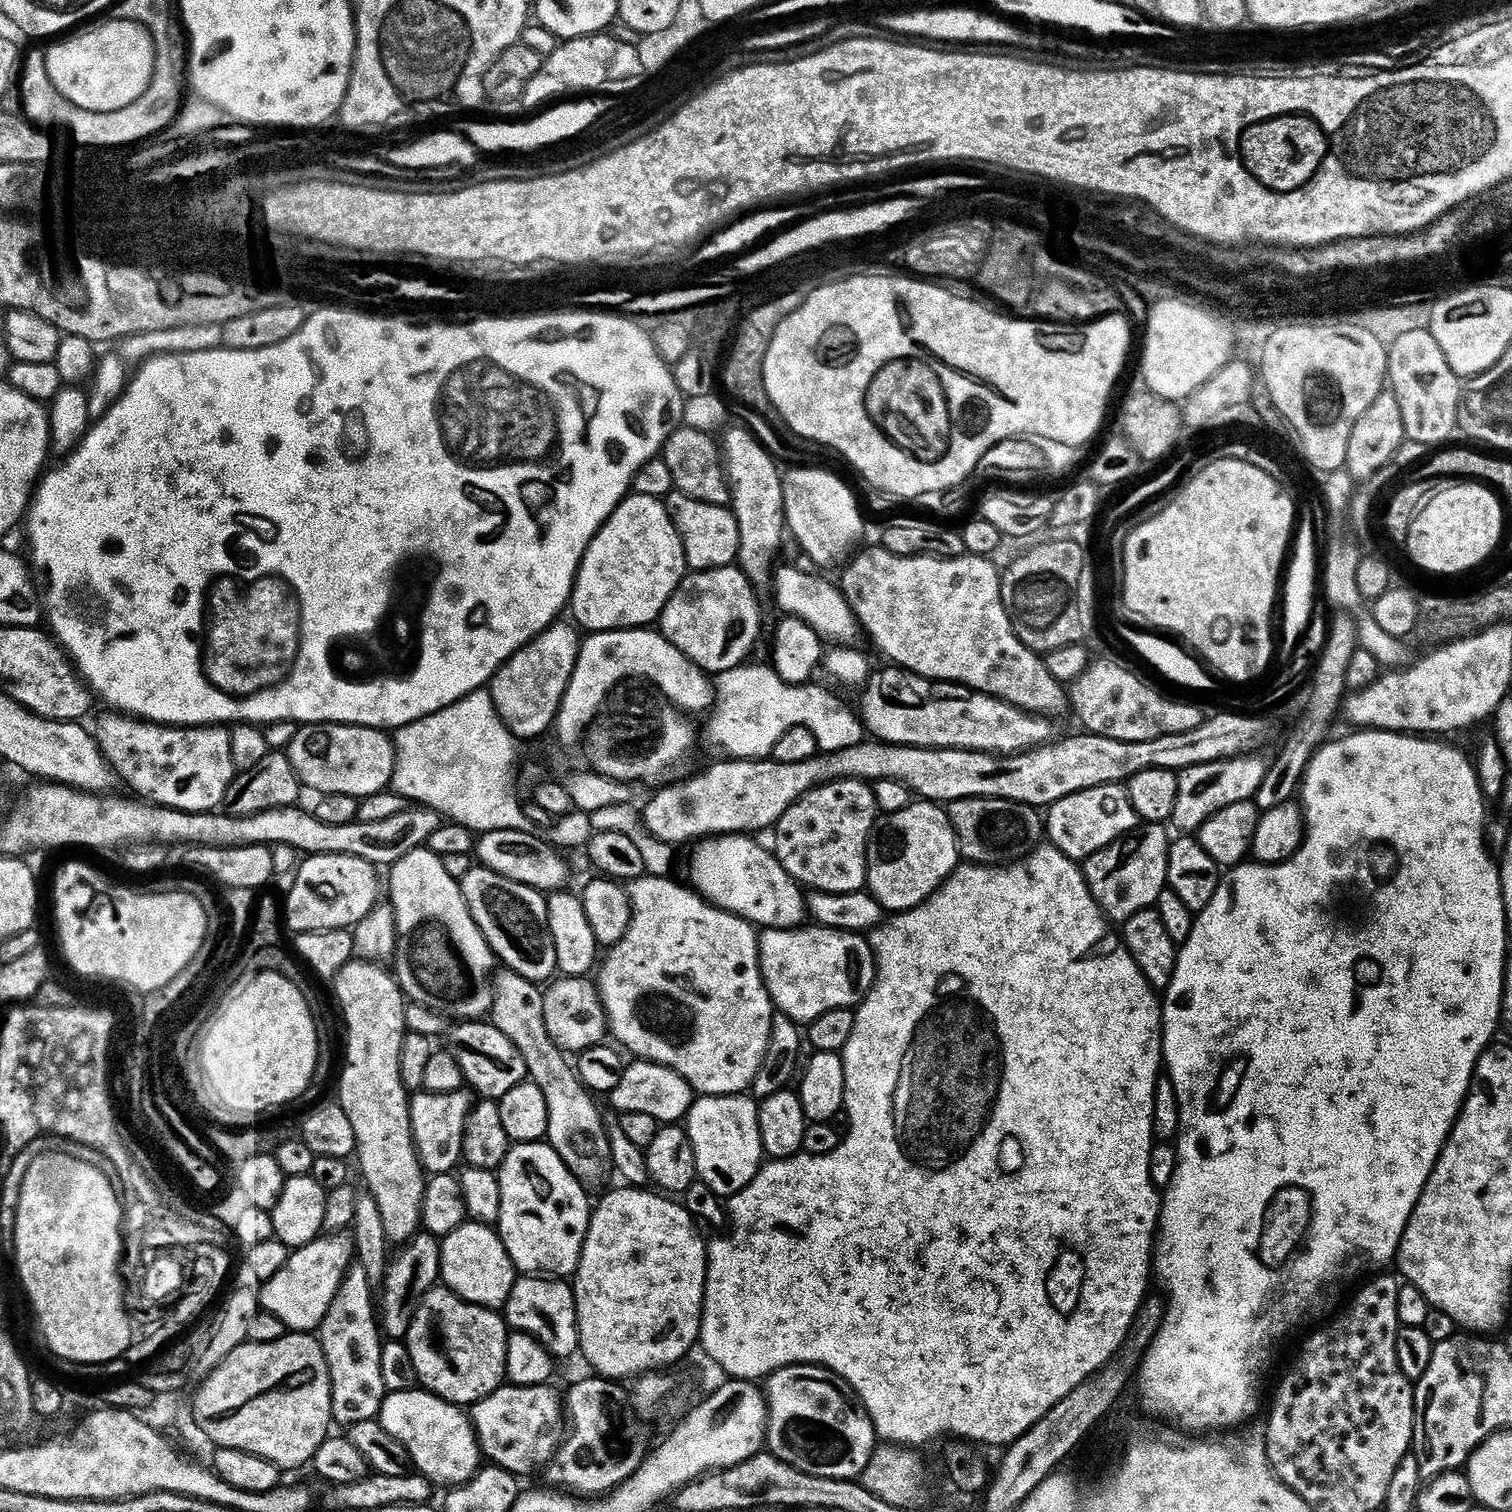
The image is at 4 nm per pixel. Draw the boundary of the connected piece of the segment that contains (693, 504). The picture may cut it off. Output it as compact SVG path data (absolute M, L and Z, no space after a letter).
M676 494L671 497L670 511L676 530L680 533L680 541L684 544L686 564L689 564L692 572L709 572L737 563L740 555L740 524L731 507Z

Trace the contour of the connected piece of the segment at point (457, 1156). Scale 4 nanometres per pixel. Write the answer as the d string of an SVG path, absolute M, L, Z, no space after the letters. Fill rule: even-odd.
M423 1090L415 1093L411 1097L412 1105L412 1133L416 1139L416 1151L420 1154L420 1162L425 1169L432 1174L448 1174L453 1171L452 1167L461 1163L464 1154L464 1131L468 1115L472 1113L474 1107L473 1093L468 1090L459 1092L447 1092L446 1094L436 1094Z

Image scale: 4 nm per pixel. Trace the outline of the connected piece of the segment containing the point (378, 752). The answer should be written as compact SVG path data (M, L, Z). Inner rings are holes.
M313 724L300 732L288 744L286 755L305 789L313 788L324 796L355 796L365 798L377 795L389 787L394 767L394 740L387 731L378 728L361 728L359 724Z

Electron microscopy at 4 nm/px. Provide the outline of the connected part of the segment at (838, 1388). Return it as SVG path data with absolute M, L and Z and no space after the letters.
M794 1364L767 1377L767 1447L805 1476L859 1481L878 1447L868 1411L840 1376L814 1364Z

